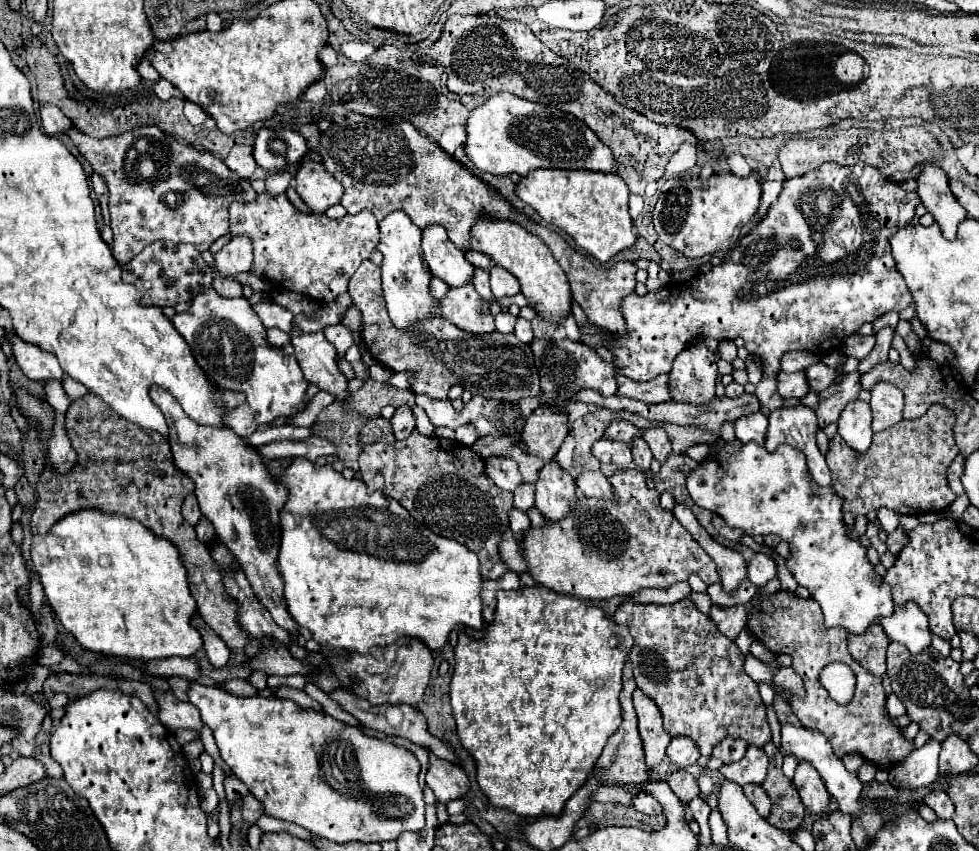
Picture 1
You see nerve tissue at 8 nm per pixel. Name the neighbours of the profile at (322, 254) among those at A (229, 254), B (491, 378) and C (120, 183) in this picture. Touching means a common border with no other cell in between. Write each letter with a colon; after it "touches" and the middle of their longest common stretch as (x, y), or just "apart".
A: touches (252, 246)
B: touches (355, 272)
C: touches (229, 207)

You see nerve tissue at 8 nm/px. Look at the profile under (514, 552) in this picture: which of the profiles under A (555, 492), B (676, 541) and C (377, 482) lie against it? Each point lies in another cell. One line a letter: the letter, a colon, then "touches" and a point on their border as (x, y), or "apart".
A: apart
B: touches (523, 556)
C: touches (498, 549)

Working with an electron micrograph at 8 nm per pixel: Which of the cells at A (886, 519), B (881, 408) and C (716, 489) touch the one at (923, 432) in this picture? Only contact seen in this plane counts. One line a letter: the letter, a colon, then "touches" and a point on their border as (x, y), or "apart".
A: touches (890, 509)
B: touches (887, 428)
C: touches (839, 496)

